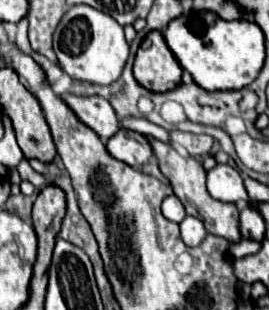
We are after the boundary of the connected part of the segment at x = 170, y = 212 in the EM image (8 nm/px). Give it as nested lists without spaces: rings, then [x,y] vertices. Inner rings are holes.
[[[167,195],[167,197],[163,199],[163,203],[161,203],[161,211],[163,211],[163,215],[165,215],[169,221],[175,221],[175,223],[181,223],[183,217],[187,215],[187,213],[185,213],[185,207],[181,205],[181,201],[179,201],[177,195]]]

